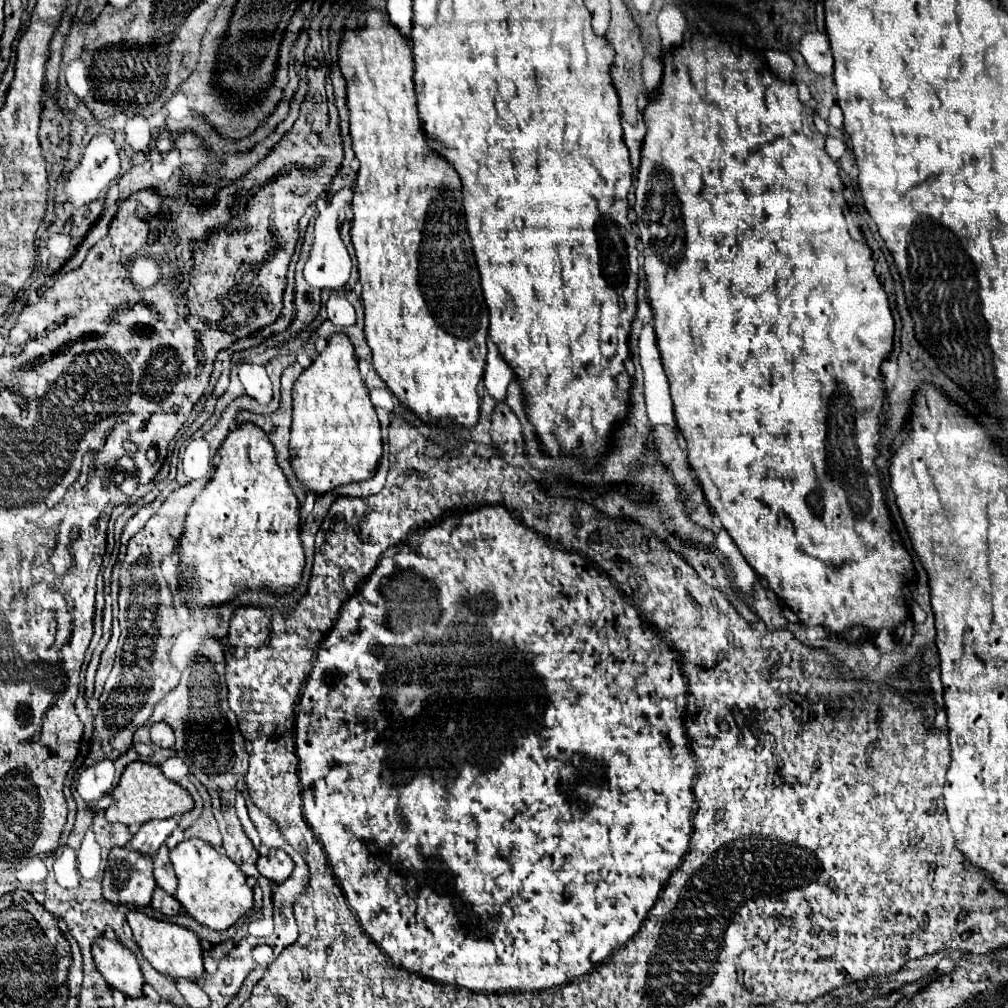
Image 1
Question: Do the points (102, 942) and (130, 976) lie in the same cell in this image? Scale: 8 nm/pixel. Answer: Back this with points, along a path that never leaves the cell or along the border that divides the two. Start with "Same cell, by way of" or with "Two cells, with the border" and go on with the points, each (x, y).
Same cell, by way of (130, 974)

